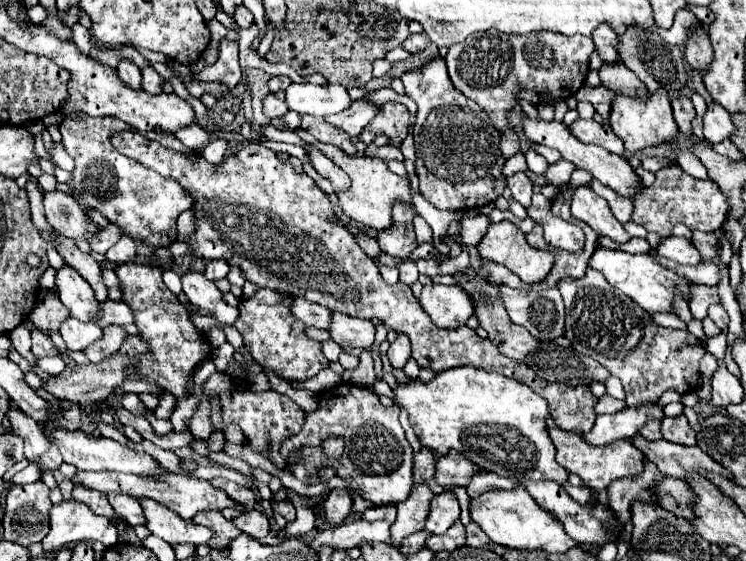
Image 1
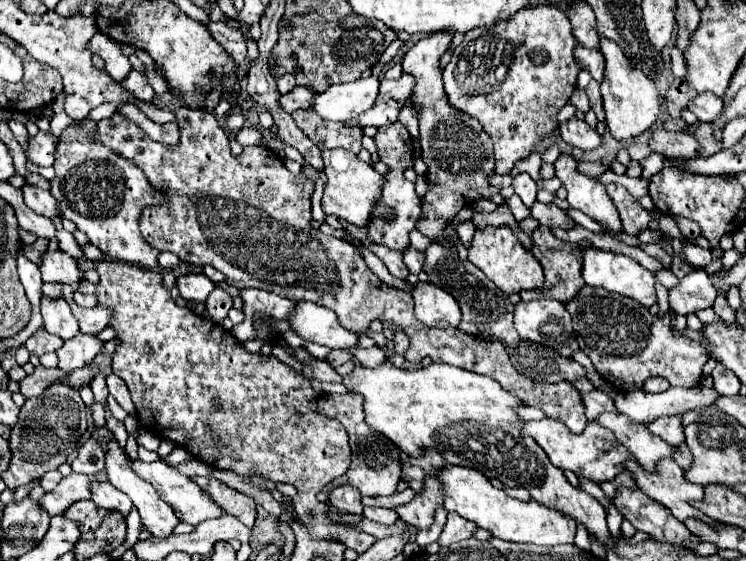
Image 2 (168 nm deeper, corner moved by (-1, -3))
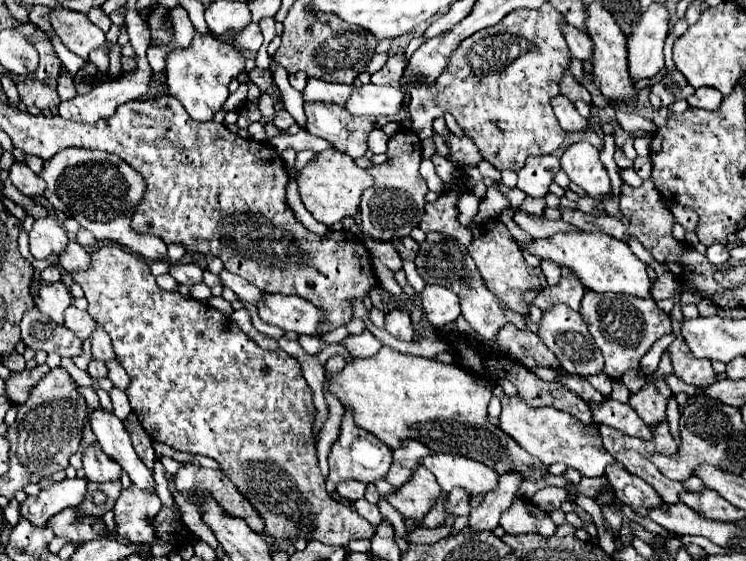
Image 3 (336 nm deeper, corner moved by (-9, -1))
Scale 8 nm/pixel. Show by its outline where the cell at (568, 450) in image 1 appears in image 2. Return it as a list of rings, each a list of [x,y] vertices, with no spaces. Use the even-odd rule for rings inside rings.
[[[544,417],[540,421],[524,421],[520,433],[522,433],[522,437],[532,437],[542,447],[542,451],[548,455],[548,459],[550,459],[550,463],[554,467],[570,469],[578,477],[586,477],[586,479],[590,479],[594,483],[610,481],[618,473],[622,473],[624,471],[622,463],[630,455],[626,449],[622,449],[622,445],[618,445],[616,437],[612,433],[608,433],[608,429],[598,425],[596,421],[588,423],[586,429],[576,435],[562,421]]]

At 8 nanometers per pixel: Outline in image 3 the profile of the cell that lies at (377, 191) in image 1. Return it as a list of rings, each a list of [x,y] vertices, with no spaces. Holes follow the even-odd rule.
[[[326,149],[316,153],[316,159],[310,161],[298,175],[298,189],[306,209],[314,215],[316,221],[332,225],[346,217],[358,215],[358,203],[362,199],[362,191],[374,183],[372,175],[366,169],[360,169],[354,159],[338,149]]]

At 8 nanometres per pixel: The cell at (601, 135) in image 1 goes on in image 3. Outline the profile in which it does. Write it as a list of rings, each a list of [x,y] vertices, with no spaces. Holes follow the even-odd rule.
[[[558,95],[558,97],[554,97],[554,99],[556,99],[556,101],[552,103],[552,107],[554,107],[554,113],[556,113],[558,121],[560,121],[560,127],[562,127],[566,133],[586,133],[586,129],[588,129],[588,119],[584,119],[584,117],[576,111],[576,107],[572,105],[572,101],[566,99],[566,97],[562,97],[562,95]]]

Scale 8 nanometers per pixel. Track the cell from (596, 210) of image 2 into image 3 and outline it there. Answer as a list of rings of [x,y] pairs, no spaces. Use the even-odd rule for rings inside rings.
[[[578,141],[564,151],[562,171],[572,183],[580,185],[588,197],[596,201],[612,197],[610,177],[606,167],[600,163],[600,153],[588,141]]]

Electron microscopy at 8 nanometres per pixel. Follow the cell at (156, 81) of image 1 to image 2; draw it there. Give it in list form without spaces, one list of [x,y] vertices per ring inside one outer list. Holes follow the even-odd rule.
[[[132,69],[128,73],[128,77],[122,79],[120,85],[122,85],[124,91],[128,91],[130,95],[134,95],[134,97],[138,97],[142,101],[152,101],[152,97],[154,97],[154,89],[148,85],[144,73],[140,73],[136,69]]]

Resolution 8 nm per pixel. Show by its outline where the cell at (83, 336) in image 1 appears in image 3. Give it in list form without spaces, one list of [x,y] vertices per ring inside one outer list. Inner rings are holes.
[[[42,281],[40,285],[40,293],[34,299],[36,307],[48,315],[54,323],[64,325],[64,311],[72,305],[74,297],[70,295],[70,289],[64,283],[54,283],[54,285],[44,285]]]

